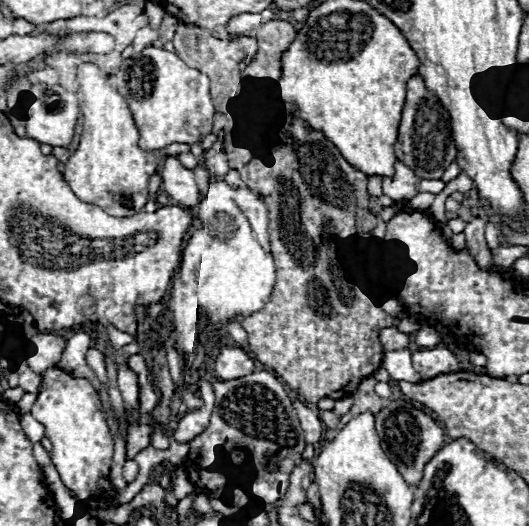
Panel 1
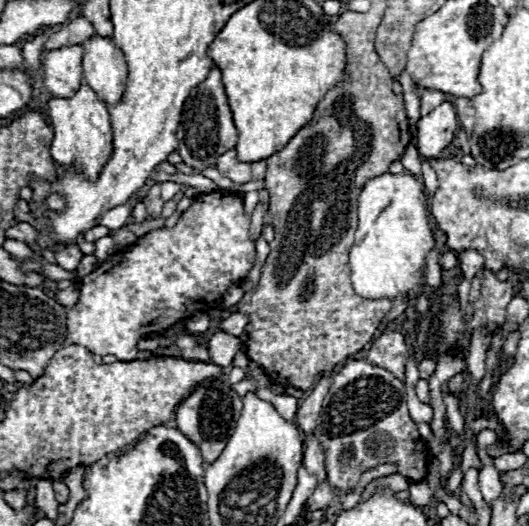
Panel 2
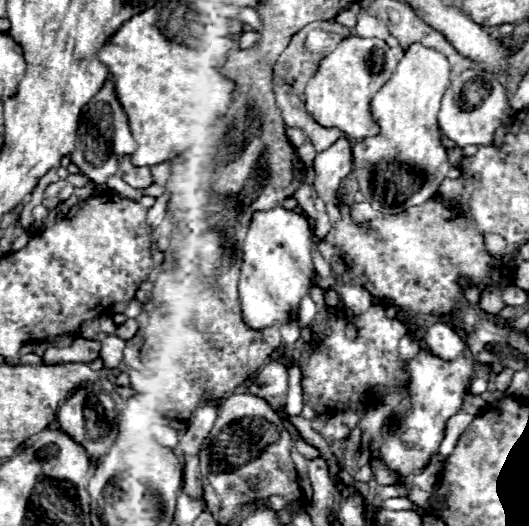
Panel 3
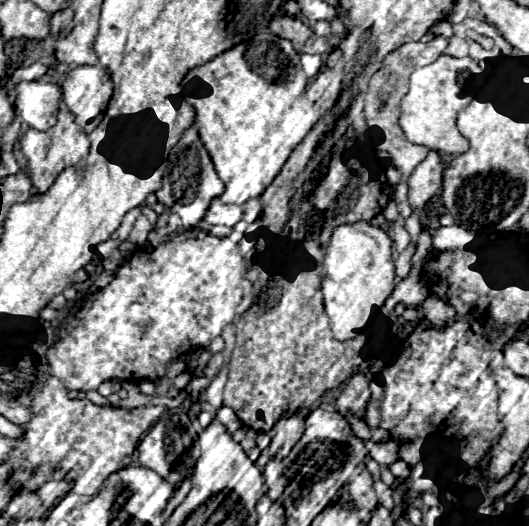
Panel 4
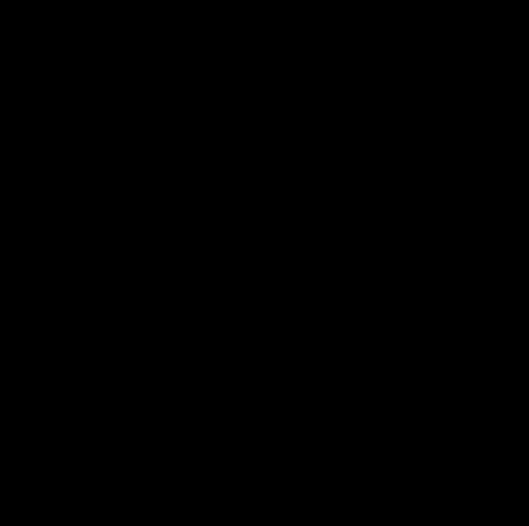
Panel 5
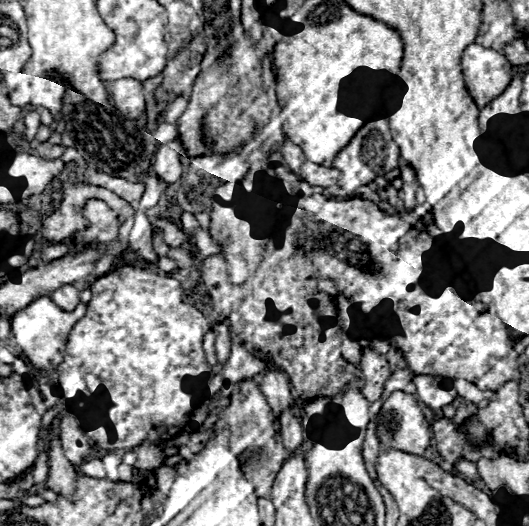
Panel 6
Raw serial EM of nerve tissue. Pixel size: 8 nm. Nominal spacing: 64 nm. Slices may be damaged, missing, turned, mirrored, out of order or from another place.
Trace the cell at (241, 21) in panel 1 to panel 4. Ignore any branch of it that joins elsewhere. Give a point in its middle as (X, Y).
(315, 9)

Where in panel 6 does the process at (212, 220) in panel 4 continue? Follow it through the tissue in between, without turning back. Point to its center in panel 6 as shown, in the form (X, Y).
(314, 174)

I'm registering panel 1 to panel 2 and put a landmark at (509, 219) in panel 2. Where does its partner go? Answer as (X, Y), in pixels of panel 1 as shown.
(104, 269)

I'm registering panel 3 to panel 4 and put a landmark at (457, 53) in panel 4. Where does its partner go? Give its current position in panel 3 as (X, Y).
(366, 32)

